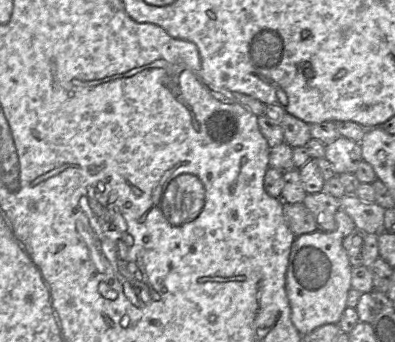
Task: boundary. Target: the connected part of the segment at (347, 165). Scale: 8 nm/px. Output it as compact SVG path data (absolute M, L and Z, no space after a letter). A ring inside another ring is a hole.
M340 136L325 146L325 159L332 164L335 175L354 173L363 161L361 145Z

